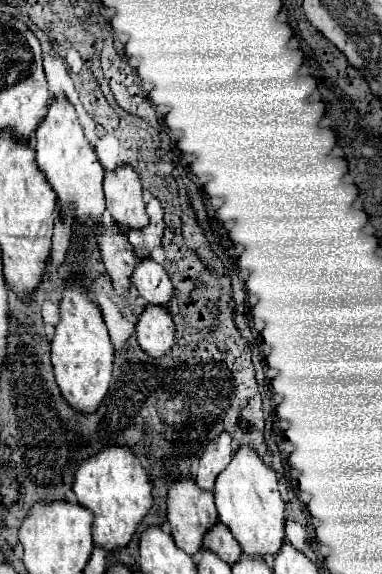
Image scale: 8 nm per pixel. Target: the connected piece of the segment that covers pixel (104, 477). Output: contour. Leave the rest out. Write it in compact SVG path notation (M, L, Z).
M110 445L98 451L94 457L80 461L74 473L72 491L78 503L94 513L94 543L106 547L108 551L114 547L124 547L142 517L152 507L152 487L148 475L128 445Z

